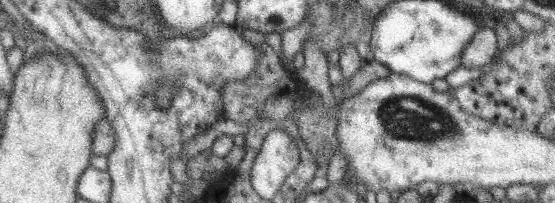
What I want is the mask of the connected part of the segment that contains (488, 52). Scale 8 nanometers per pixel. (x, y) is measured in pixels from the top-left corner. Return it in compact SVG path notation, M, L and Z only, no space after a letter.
M480 28L474 33L470 42L464 47L461 54L461 65L464 68L478 68L489 64L496 55L496 35L494 29Z

